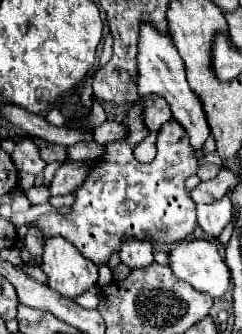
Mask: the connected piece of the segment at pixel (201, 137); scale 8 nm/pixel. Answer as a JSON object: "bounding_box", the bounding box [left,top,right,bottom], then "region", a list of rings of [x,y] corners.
{"bounding_box":[138,23,210,151],"region":[[[144,23],[140,29],[140,45],[138,45],[138,73],[140,73],[140,81],[138,81],[138,93],[140,95],[150,95],[156,93],[160,97],[164,97],[170,103],[172,115],[174,119],[186,129],[188,137],[190,137],[190,145],[200,151],[204,147],[204,141],[208,139],[210,131],[208,131],[208,121],[202,109],[200,99],[196,97],[196,93],[190,89],[188,81],[186,81],[186,71],[184,71],[184,63],[176,51],[176,47],[170,43],[168,37],[160,35],[152,25]]]}

